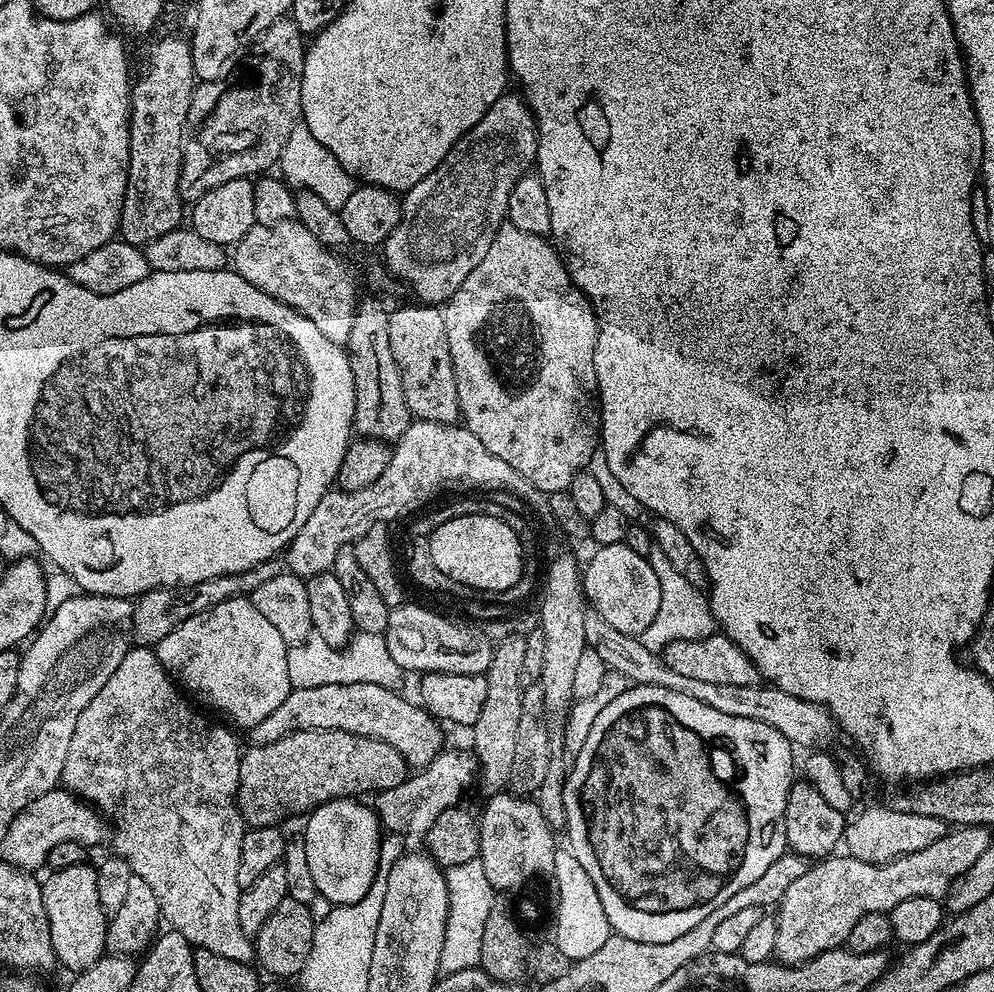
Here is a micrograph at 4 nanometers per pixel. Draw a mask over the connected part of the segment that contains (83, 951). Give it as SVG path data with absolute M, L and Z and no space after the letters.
M85 862L67 870L49 871L42 884L42 902L50 924L50 942L54 942L57 965L69 968L72 974L84 972L106 952L109 917L98 902L96 868Z

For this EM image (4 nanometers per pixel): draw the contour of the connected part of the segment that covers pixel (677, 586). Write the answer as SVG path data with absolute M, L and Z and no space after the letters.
M653 550L647 558L652 564L654 574L658 574L658 586L662 586L662 603L658 605L658 615L655 616L654 622L650 622L650 626L646 626L644 633L638 637L646 650L660 654L666 646L670 646L670 642L697 640L713 635L718 625L712 608L708 605L708 596L701 589L686 582L686 578L682 578L682 574L674 570L666 554Z

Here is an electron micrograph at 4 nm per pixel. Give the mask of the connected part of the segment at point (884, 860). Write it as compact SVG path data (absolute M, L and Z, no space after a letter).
M891 806L864 808L853 820L851 817L845 823L842 844L847 855L858 858L862 862L889 864L899 856L909 856L918 850L926 850L926 846L934 846L934 842L938 842L938 838L942 838L945 831L945 821L938 818L899 812Z

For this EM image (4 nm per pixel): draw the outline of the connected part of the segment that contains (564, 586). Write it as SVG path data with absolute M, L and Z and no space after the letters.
M556 556L552 565L542 576L544 597L540 600L540 620L538 626L546 638L546 651L542 658L540 686L545 695L545 706L551 723L563 725L568 718L568 709L574 703L574 670L586 647L586 629L582 623L586 601L582 585L582 568L572 556Z

